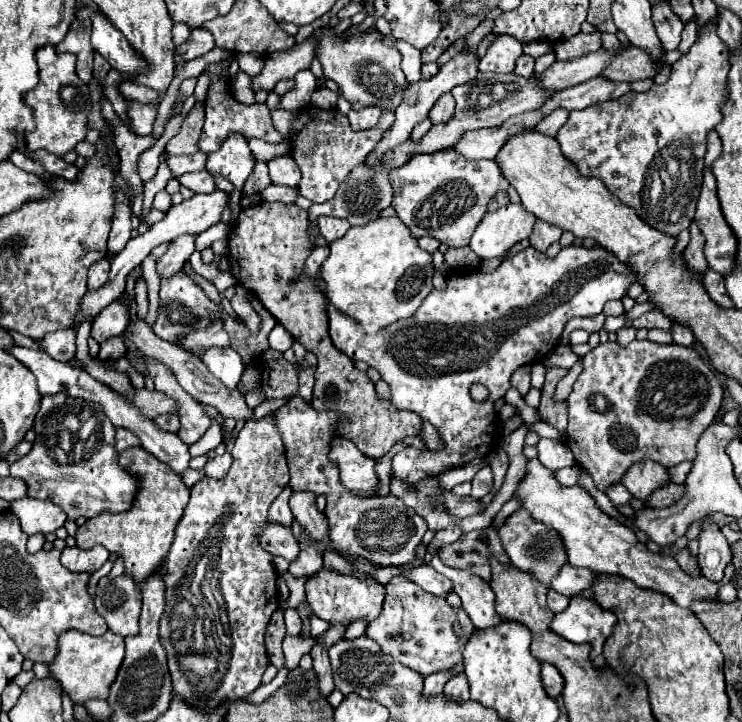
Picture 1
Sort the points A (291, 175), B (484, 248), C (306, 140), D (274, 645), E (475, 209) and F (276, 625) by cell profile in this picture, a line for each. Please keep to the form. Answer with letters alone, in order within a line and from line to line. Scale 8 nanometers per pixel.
A
B
C
D F
E

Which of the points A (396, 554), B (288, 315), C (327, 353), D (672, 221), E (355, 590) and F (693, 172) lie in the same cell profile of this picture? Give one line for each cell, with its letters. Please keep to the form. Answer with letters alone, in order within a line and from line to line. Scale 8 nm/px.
A
B C
D F
E

